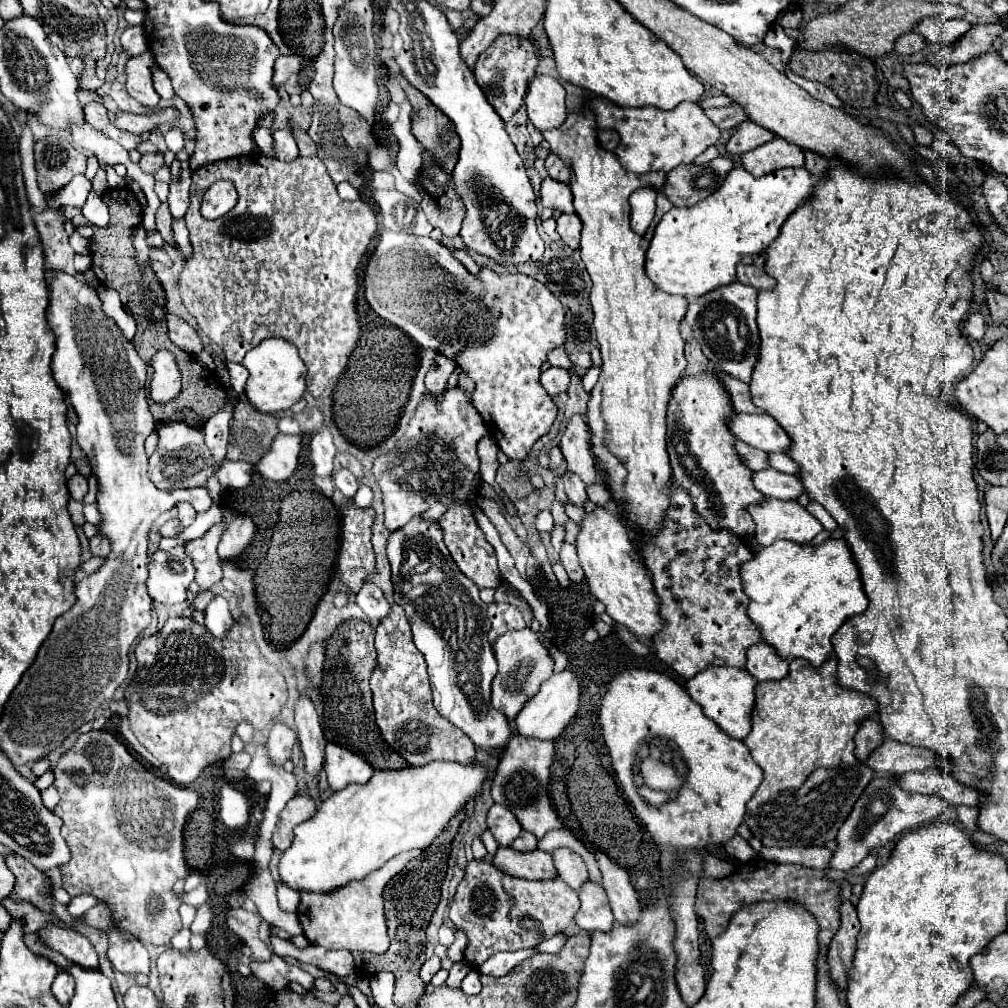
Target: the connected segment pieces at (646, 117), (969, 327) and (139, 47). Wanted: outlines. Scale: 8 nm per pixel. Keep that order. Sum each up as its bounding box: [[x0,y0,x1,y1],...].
[[588,97,720,173],[964,313,984,341],[120,27,148,57]]

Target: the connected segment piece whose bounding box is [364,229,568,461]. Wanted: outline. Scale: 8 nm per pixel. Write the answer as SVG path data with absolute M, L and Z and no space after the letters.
M384 229L384 231L380 233L380 243L378 243L378 247L374 249L374 253L372 253L370 261L368 261L366 275L364 275L364 283L366 283L366 285L364 285L366 299L370 301L370 305L374 303L374 305L372 305L374 311L376 311L376 307L378 307L378 315L380 315L382 319L386 319L386 321L390 321L392 325L396 325L396 327L400 327L402 331L406 331L406 333L408 333L418 345L422 345L424 349L434 349L434 351L442 353L444 357L452 359L452 361L456 363L456 367L460 367L460 371L466 373L466 375L474 381L475 389L471 396L472 407L482 415L488 433L496 439L498 447L504 451L504 455L508 455L508 459L524 461L524 459L530 455L534 443L536 443L540 437L544 437L544 435L550 431L550 427L554 425L554 421L556 421L556 411L558 411L558 409L556 409L552 397L542 389L538 377L540 377L540 367L542 367L542 363L546 361L546 355L548 355L552 349L562 347L562 345L566 343L566 337L568 337L568 335L566 335L566 325L564 325L564 317L566 317L566 315L564 315L562 303L558 303L558 299L556 299L540 281L536 281L536 279L532 279L532 277L528 277L528 275L524 275L524 273L496 273L496 271L492 271L490 267L480 267L480 273L474 275L474 273L470 273L470 271L452 255L452 251L450 251L448 247L444 247L442 243L436 243L436 241L430 239L430 237L418 237L418 235L410 235L410 233L402 233L402 231L390 231L390 229Z

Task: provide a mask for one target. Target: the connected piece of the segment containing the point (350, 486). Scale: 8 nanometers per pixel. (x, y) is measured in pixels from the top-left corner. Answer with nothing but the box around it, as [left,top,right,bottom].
[332,469,358,497]

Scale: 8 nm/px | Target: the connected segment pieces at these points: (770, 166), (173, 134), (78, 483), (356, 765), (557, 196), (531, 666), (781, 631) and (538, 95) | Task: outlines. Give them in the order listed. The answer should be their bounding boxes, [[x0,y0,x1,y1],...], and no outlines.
[[742,137,804,177],[166,129,184,153],[68,473,88,501],[324,743,374,791],[540,177,574,213],[492,627,554,721],[742,539,868,667],[524,75,566,131]]

